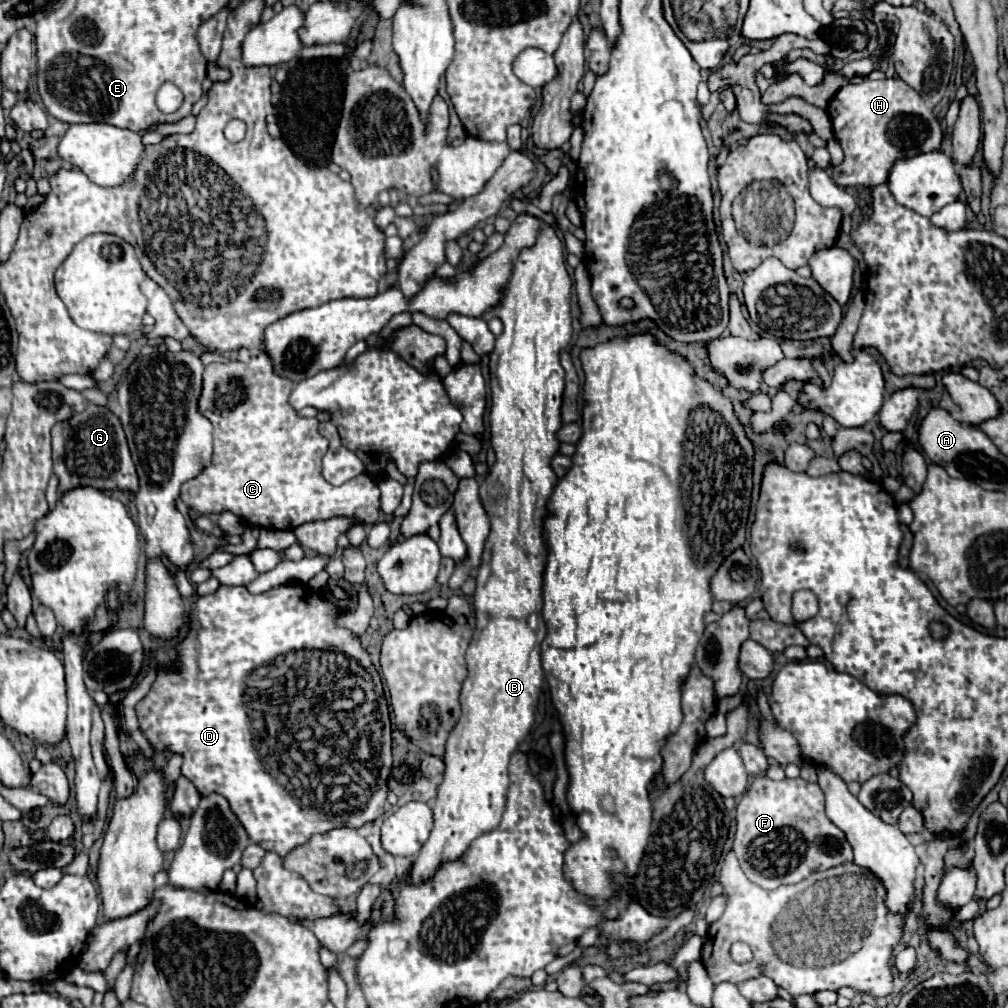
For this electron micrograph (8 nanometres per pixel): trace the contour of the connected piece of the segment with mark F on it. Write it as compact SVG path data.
M768 776L754 778L736 806L734 852L744 874L766 890L796 884L816 870L828 870L852 860L852 848L844 832L824 814L824 794L820 786L802 778L784 778L780 782Z

